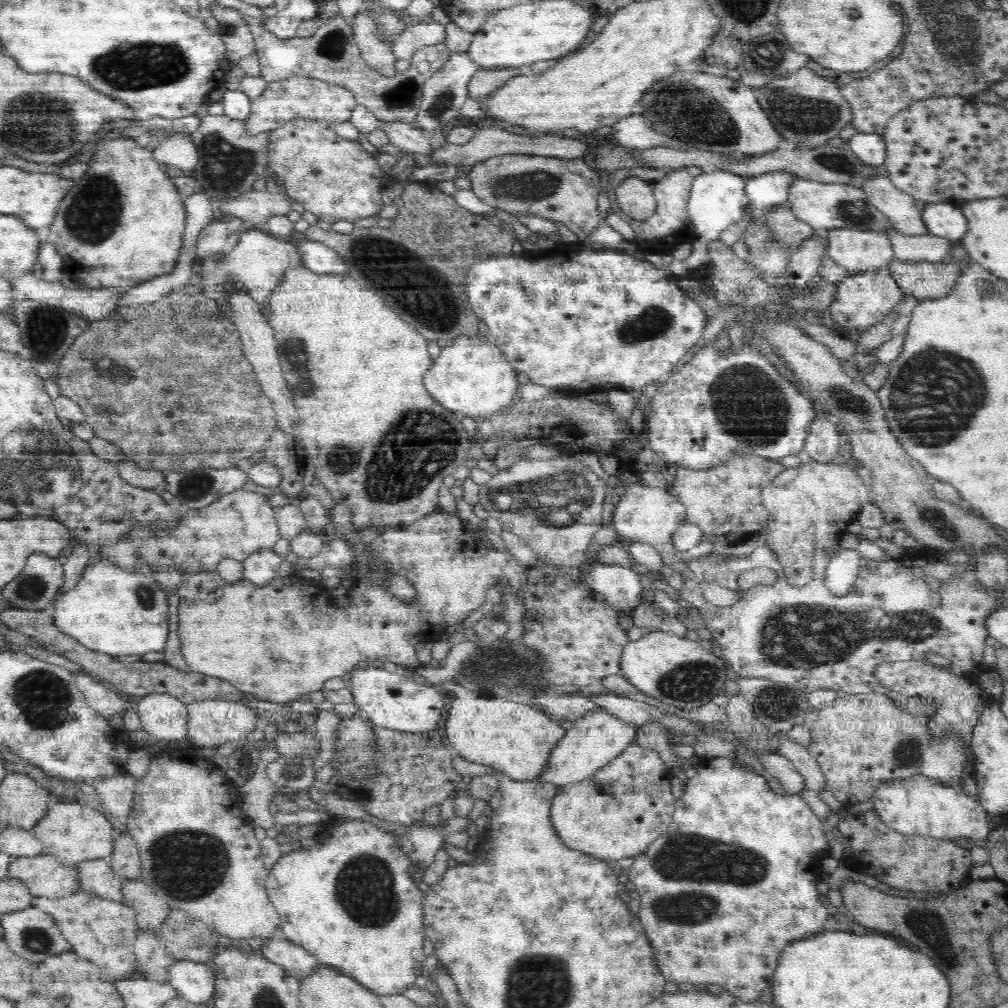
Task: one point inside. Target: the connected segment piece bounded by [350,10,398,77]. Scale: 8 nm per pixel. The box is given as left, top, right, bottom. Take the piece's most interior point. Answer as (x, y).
(376, 51)

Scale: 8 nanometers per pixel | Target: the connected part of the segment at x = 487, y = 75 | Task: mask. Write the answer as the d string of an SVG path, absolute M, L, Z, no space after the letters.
M492 68L492 70L479 70L467 84L468 97L483 100L499 86L507 83L515 76L526 73L522 68Z

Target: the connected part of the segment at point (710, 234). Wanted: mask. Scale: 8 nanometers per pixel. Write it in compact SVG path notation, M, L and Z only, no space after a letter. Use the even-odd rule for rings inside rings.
M715 170L711 173L700 173L694 177L688 199L689 220L694 225L697 237L692 241L692 254L686 260L674 260L665 264L662 271L667 275L683 277L689 270L700 269L709 264L707 246L719 238L720 233L730 224L743 218L744 206L748 199L745 193L746 178L737 174Z

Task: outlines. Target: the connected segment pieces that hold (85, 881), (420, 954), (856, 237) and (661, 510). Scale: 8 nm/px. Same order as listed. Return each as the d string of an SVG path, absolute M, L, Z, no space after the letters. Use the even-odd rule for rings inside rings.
M94 859L79 862L78 874L80 874L80 888L86 892L94 892L100 898L122 898L120 884L123 885L124 878L114 873L109 861Z
M348 820L344 824L336 824L332 826L328 832L322 832L322 842L309 848L301 848L282 855L269 870L266 889L271 903L280 915L280 924L282 932L280 936L288 939L294 944L303 946L310 954L313 954L318 962L328 964L328 967L334 966L338 968L340 973L348 974L353 979L356 979L362 986L370 989L377 995L395 995L402 994L404 990L408 990L410 986L414 986L416 978L422 974L422 962L424 962L424 891L418 889L414 880L410 877L410 866L413 862L404 853L398 842L396 841L394 833L384 831L384 829L376 828L368 821L363 820Z
M849 228L827 231L827 254L849 274L888 267L895 260L890 237L885 232Z
M637 482L626 487L621 497L616 497L611 526L616 530L619 539L652 545L660 553L667 571L664 581L672 588L679 590L685 583L682 575L685 562L676 556L677 550L673 544L672 534L676 532L676 528L680 528L682 522L687 522L686 517L685 506L667 489L646 486Z

